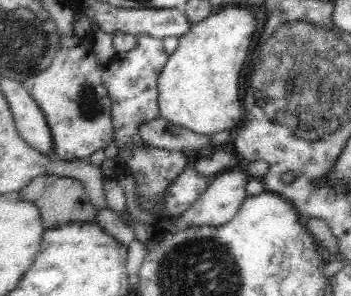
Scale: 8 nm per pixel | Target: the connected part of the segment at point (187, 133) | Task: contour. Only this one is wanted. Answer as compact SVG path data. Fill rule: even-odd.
M160 117L138 124L138 135L146 145L164 150L181 152L186 148L192 149L198 151L197 157L213 151L207 149L210 135L196 134L184 126L168 123Z

